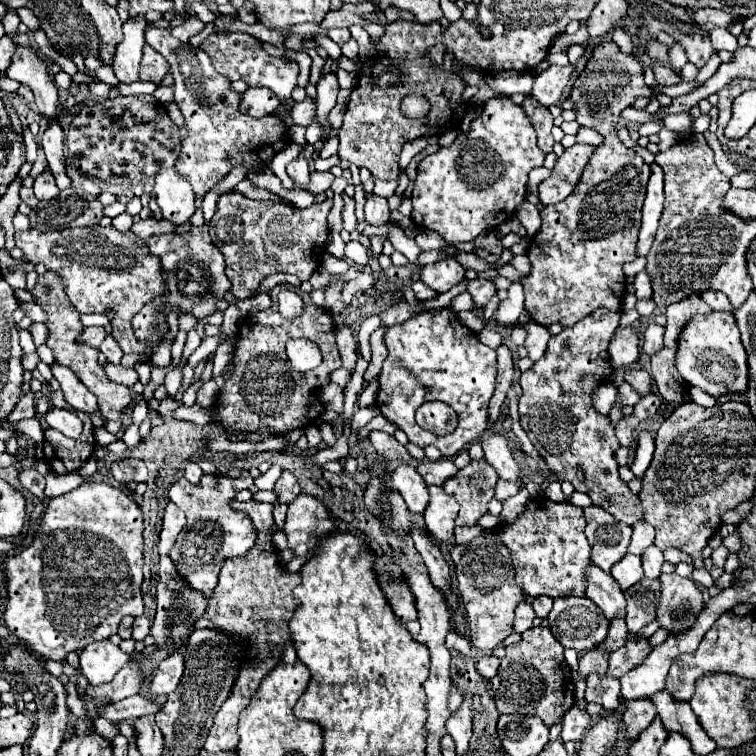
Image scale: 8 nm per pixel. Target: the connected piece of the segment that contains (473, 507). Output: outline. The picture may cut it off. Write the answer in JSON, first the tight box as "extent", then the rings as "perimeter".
{"extent":[443,458,497,526],"perimeter":[[[485,458],[473,460],[455,476],[445,480],[443,490],[453,496],[461,506],[457,526],[475,526],[477,520],[487,514],[487,502],[491,500],[495,486],[497,472]]]}

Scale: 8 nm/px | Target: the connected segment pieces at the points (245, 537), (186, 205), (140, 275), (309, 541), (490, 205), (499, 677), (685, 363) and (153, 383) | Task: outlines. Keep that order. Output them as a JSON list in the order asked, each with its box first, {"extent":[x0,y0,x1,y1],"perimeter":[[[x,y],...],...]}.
[{"extent":[169,470,257,596],"perimeter":[[[241,470],[241,476],[237,478],[213,474],[203,476],[199,484],[191,484],[185,478],[179,478],[169,490],[169,500],[177,504],[187,516],[187,524],[183,526],[183,532],[177,536],[177,542],[171,548],[169,556],[175,562],[179,574],[185,576],[185,580],[191,586],[199,588],[205,596],[211,596],[223,560],[243,556],[257,540],[257,530],[251,518],[231,508],[231,502],[235,500],[237,492],[249,486],[253,486],[253,476],[249,474],[249,470]]]},{"extent":[153,168,195,226],"perimeter":[[[175,168],[159,172],[159,176],[155,176],[153,192],[165,220],[175,226],[189,222],[195,212],[195,194],[191,184],[187,184],[187,180],[183,180]]]},{"extent":[15,226,167,354],"perimeter":[[[113,226],[69,228],[61,232],[25,230],[15,232],[15,244],[23,250],[25,262],[45,264],[45,268],[59,274],[71,304],[81,314],[113,312],[113,338],[125,354],[145,352],[147,344],[137,340],[131,328],[131,318],[155,298],[165,296],[167,284],[161,272],[159,256],[151,254],[147,244],[133,232],[119,232]]]},{"extent":[283,494,335,556],"perimeter":[[[299,494],[289,504],[283,534],[295,556],[307,556],[315,548],[313,534],[327,534],[331,530],[335,530],[335,524],[317,498]]]},{"extent":[411,96,543,244],"perimeter":[[[509,96],[491,98],[471,122],[469,132],[459,134],[449,148],[441,148],[419,162],[411,218],[419,228],[439,232],[447,244],[471,242],[479,232],[493,230],[513,216],[525,200],[529,170],[543,166],[543,158],[523,108]]]},{"extent":[489,626,575,726],"perimeter":[[[537,626],[523,632],[523,638],[515,646],[507,646],[507,654],[501,660],[499,672],[489,680],[495,694],[495,706],[499,714],[527,714],[543,720],[545,726],[559,724],[565,712],[575,704],[575,684],[571,670],[563,658],[563,646],[555,640],[549,628]]]},{"extent":[677,312,749,398],"perimeter":[[[711,312],[711,316],[697,316],[691,320],[679,338],[677,368],[691,386],[715,398],[745,394],[749,388],[749,364],[735,316],[731,312]]]},{"extent":[143,366,171,401],"perimeter":[[[154,366],[152,368],[151,379],[147,386],[145,386],[143,398],[145,398],[147,401],[153,398],[155,388],[158,385],[164,383],[165,376],[170,369],[171,367],[157,367],[157,366]]]}]

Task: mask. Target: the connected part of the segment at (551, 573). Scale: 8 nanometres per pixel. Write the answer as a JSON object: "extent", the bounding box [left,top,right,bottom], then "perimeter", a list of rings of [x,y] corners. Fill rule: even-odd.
{"extent":[499,498,591,596],"perimeter":[[[533,498],[513,524],[499,528],[499,536],[513,556],[515,580],[527,596],[585,596],[583,572],[591,564],[591,548],[583,530],[583,508],[567,500],[553,502],[549,498]]]}

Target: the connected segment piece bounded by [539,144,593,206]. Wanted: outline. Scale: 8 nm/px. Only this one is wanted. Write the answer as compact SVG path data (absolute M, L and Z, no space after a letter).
M573 144L571 148L565 148L565 152L557 158L551 176L539 184L539 202L543 206L561 202L573 192L591 152L593 146L589 144Z

